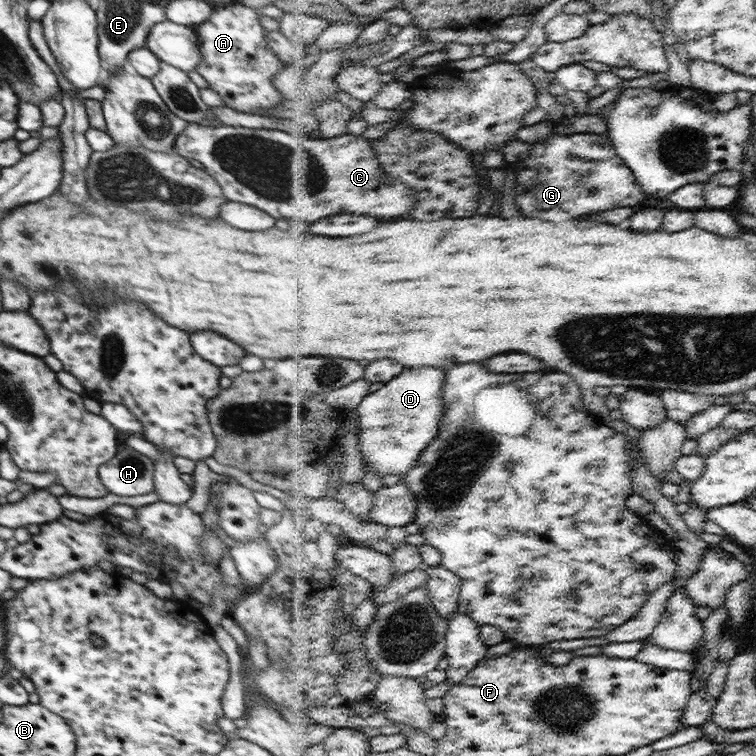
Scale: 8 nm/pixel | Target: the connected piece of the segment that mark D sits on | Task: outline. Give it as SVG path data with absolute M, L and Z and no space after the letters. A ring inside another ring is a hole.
M412 368L412 370L405 370L398 378L390 381L385 384L381 389L378 389L374 393L370 393L363 401L362 404L357 408L357 412L359 413L359 421L360 421L360 438L361 438L361 450L360 452L363 455L364 465L366 470L370 470L370 472L378 472L380 476L394 476L394 474L398 474L398 476L408 476L412 472L412 469L415 469L416 466L419 465L420 458L430 449L432 446L432 442L440 436L440 428L442 428L444 422L446 422L446 414L448 414L448 405L446 402L446 385L448 382L448 374L446 374L446 370L442 370L442 368Z

